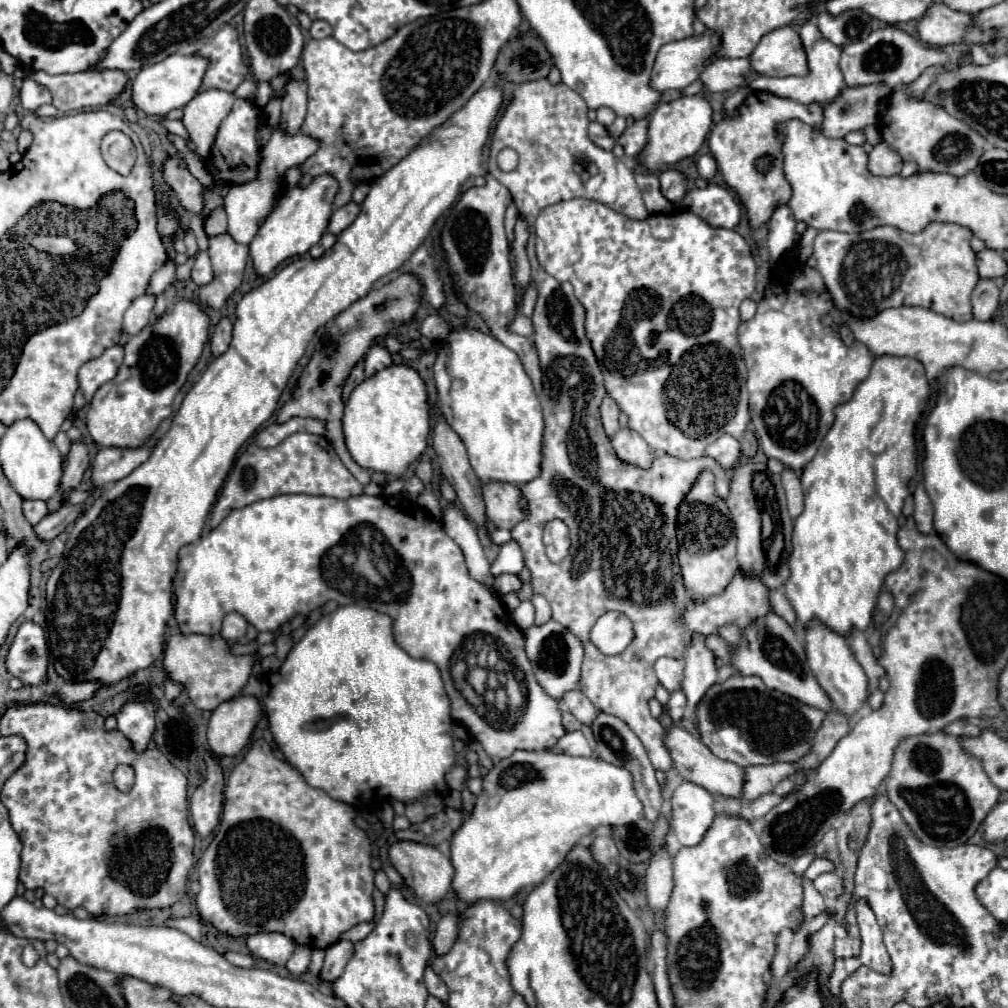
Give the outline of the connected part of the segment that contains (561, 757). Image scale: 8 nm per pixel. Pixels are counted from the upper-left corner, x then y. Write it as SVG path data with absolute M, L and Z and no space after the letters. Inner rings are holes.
M542 749L542 751L514 751L508 759L502 759L498 765L494 765L488 775L484 777L484 791L482 795L476 799L474 811L472 815L462 823L462 827L454 833L452 837L452 865L456 867L456 875L454 875L454 891L460 899L464 901L478 901L478 899L492 899L492 901L504 901L510 899L514 893L518 893L524 885L540 885L570 853L570 849L586 835L590 835L598 825L632 825L642 817L642 803L634 791L634 781L632 781L632 773L624 767L612 765L604 759L598 757L572 757L566 753L554 753L550 749Z

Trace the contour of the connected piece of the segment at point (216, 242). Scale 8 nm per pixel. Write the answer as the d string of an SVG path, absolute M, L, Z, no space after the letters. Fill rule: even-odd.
M228 233L210 237L208 255L214 269L214 279L200 287L200 299L214 309L220 309L234 289L242 283L244 269L248 263L248 251L238 245Z

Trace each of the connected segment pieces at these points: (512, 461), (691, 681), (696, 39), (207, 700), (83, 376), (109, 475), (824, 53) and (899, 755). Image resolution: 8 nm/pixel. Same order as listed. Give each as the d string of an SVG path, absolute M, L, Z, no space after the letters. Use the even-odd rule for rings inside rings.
M452 331L446 337L448 347L438 353L434 365L434 379L440 397L444 421L460 435L470 455L470 465L484 485L492 481L524 485L536 479L542 471L542 439L544 439L544 417L540 401L532 389L530 377L526 375L518 355L502 345L496 337L480 331Z
M696 635L694 643L686 649L684 655L684 681L682 691L688 697L688 709L696 711L698 703L706 691L716 683L716 665L714 655L704 643L704 635Z
M706 29L702 35L692 35L692 37L688 37L688 39L682 39L682 41L674 41L674 43L664 45L664 47L658 51L650 85L652 85L656 91L684 89L684 87L688 87L690 83L694 83L694 81L698 79L698 75L700 75L702 69L704 69L702 65L720 49L720 45L722 45L722 37L720 37L720 33L716 33L716 31L712 31L712 29Z
M176 633L168 639L164 649L164 673L170 681L178 683L184 693L192 699L198 709L214 711L220 703L232 699L246 685L254 655L234 655L230 643L222 635L198 635L198 633Z
M114 345L108 347L100 357L90 359L88 363L84 363L78 371L78 381L80 381L80 389L86 397L86 401L90 401L94 397L94 393L108 383L110 379L114 379L120 363L122 363L124 351L122 345Z
M154 439L140 449L118 449L118 447L100 449L92 463L92 485L108 487L130 475L130 471L134 471L148 459L152 445Z
M814 19L806 21L800 27L800 39L802 39L804 51L808 55L808 75L802 75L802 77L764 77L764 75L758 75L754 81L748 83L748 87L752 91L768 91L768 93L774 93L778 97L788 97L788 99L794 99L794 101L798 101L802 105L818 103L818 105L826 107L846 87L846 83L842 79L842 73L838 71L838 51L840 51L840 47L834 47L830 41L822 39Z
M942 731L906 737L894 753L884 787L914 835L922 843L936 847L966 843L1000 797L1000 789L992 785L978 759L962 751L958 737Z

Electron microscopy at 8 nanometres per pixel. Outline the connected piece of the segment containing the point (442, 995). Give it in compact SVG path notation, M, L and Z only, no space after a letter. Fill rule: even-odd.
M432 967L426 969L423 979L429 994L432 997L436 997L436 999L440 999L442 1003L446 1003L446 999L448 999L448 987L442 983L442 979L438 979L438 975L432 971Z

